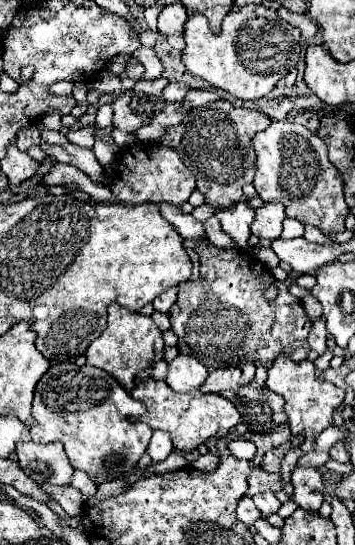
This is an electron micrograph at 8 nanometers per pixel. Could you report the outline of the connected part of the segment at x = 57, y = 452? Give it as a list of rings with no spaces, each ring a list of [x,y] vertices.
[[[33,441],[19,443],[17,449],[19,467],[39,485],[51,483],[51,485],[69,485],[73,477],[73,467],[69,463],[69,457],[65,455],[65,449],[59,441],[49,445],[39,445]]]

